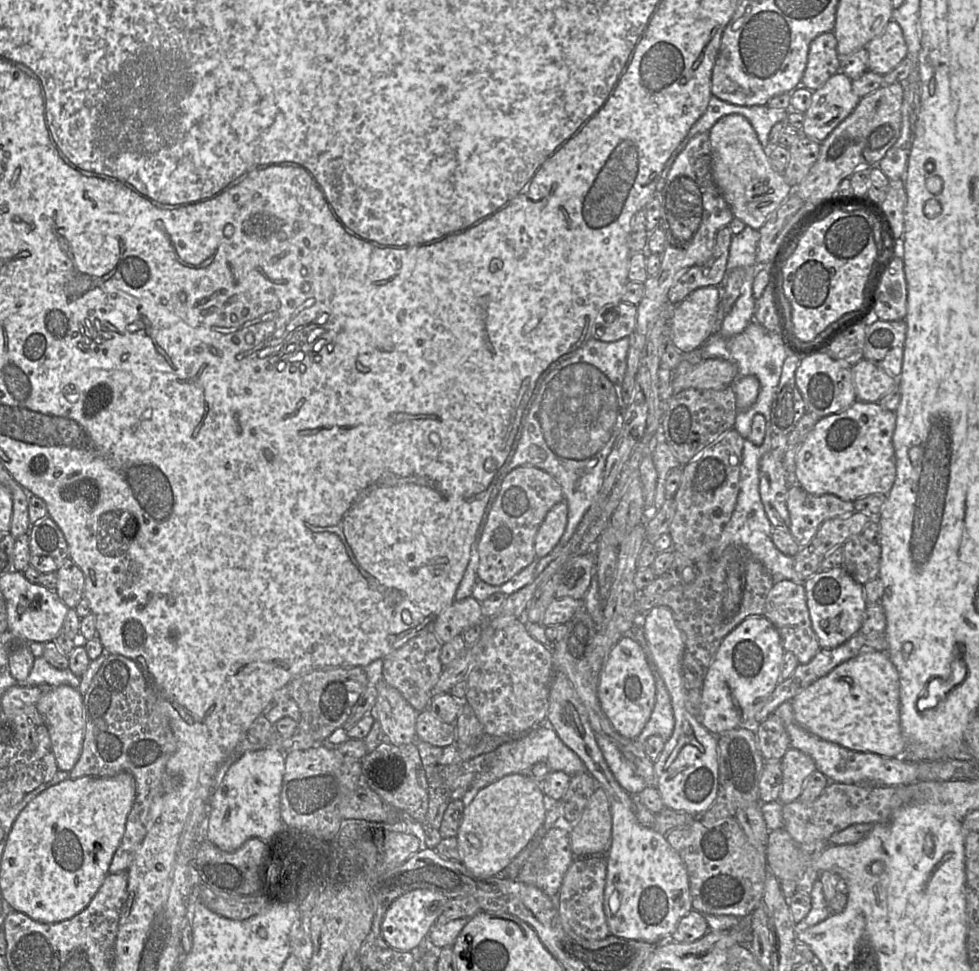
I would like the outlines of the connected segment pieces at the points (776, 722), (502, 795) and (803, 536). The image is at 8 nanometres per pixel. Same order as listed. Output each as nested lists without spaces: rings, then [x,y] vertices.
[[[776,715],[767,717],[759,724],[756,739],[764,760],[781,760],[786,751],[791,748],[788,733],[782,720]]]
[[[524,774],[503,776],[479,791],[463,791],[465,806],[456,835],[463,866],[481,879],[502,874],[543,827],[544,797],[540,783]]]
[[[798,484],[788,488],[787,508],[790,532],[800,548],[809,544],[826,520],[849,517],[856,511],[852,501],[833,494],[810,494]]]

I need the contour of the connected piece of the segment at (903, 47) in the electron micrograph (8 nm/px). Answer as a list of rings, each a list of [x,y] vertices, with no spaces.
[[[893,19],[881,35],[865,47],[868,52],[868,70],[885,75],[894,70],[907,57],[908,49],[899,24]]]

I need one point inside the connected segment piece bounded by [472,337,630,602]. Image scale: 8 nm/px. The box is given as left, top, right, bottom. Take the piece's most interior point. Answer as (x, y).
(568, 431)

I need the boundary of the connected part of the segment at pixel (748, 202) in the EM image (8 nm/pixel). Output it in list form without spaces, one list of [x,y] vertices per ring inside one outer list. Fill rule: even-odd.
[[[740,114],[720,118],[709,130],[713,180],[734,217],[759,230],[793,192],[783,175],[775,171],[750,122]]]

